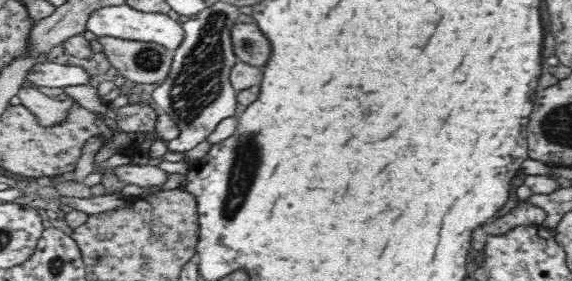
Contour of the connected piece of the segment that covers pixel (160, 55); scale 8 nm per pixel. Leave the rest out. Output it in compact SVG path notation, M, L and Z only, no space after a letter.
M97 36L102 55L126 79L136 83L161 83L171 70L174 52L156 43Z

